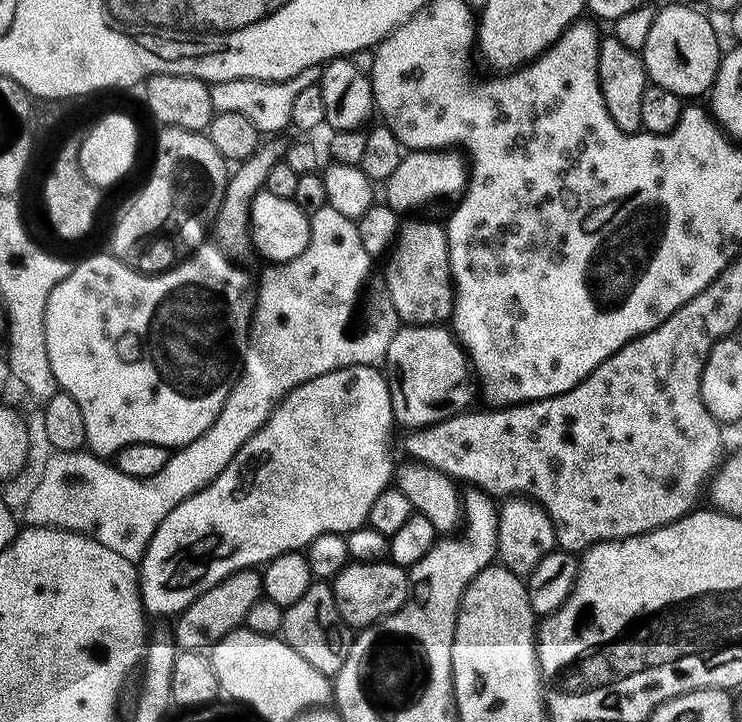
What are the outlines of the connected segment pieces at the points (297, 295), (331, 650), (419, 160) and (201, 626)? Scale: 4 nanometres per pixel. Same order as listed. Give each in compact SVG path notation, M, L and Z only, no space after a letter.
M327 206L311 213L308 248L302 250L298 258L290 258L290 262L285 264L272 264L265 267L268 269L264 273L259 273L256 307L252 313L252 326L248 330L244 361L218 418L214 418L209 428L198 434L194 442L173 451L166 466L150 478L130 478L130 474L122 474L115 463L87 450L53 451L24 504L23 523L33 528L61 528L89 536L94 538L94 542L102 542L102 546L122 554L122 558L138 562L144 556L150 538L154 538L154 530L158 530L162 518L166 518L174 506L186 502L186 498L198 494L198 490L214 482L214 478L230 466L234 454L250 442L252 435L266 423L289 392L339 368L383 365L398 321L383 287L372 288L372 264L374 258L362 246L357 221Z
M313 582L306 594L298 598L298 602L285 608L279 635L291 648L298 650L298 654L302 654L302 658L306 658L306 662L310 662L314 670L322 670L322 674L330 678L336 677L346 662L350 629L338 614L331 583Z
M431 148L421 152L409 151L402 158L402 162L398 162L394 174L390 174L390 178L383 181L383 199L399 214L420 214L423 213L420 212L423 208L432 208L435 204L451 205L467 189L469 167L467 159L456 150Z
M245 570L235 572L222 582L210 586L186 610L175 617L174 639L179 651L201 651L211 649L213 644L218 643L222 638L226 638L230 633L241 627L254 602L262 599L260 590L260 572L256 570Z

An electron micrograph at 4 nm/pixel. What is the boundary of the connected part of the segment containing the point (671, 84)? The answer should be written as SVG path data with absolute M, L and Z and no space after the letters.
M672 4L664 9L661 7L654 18L650 35L646 37L642 53L649 81L681 98L700 98L696 96L703 92L705 95L711 89L716 81L716 71L722 55L722 47L716 41L716 32L711 22L697 8L687 8L684 4Z

